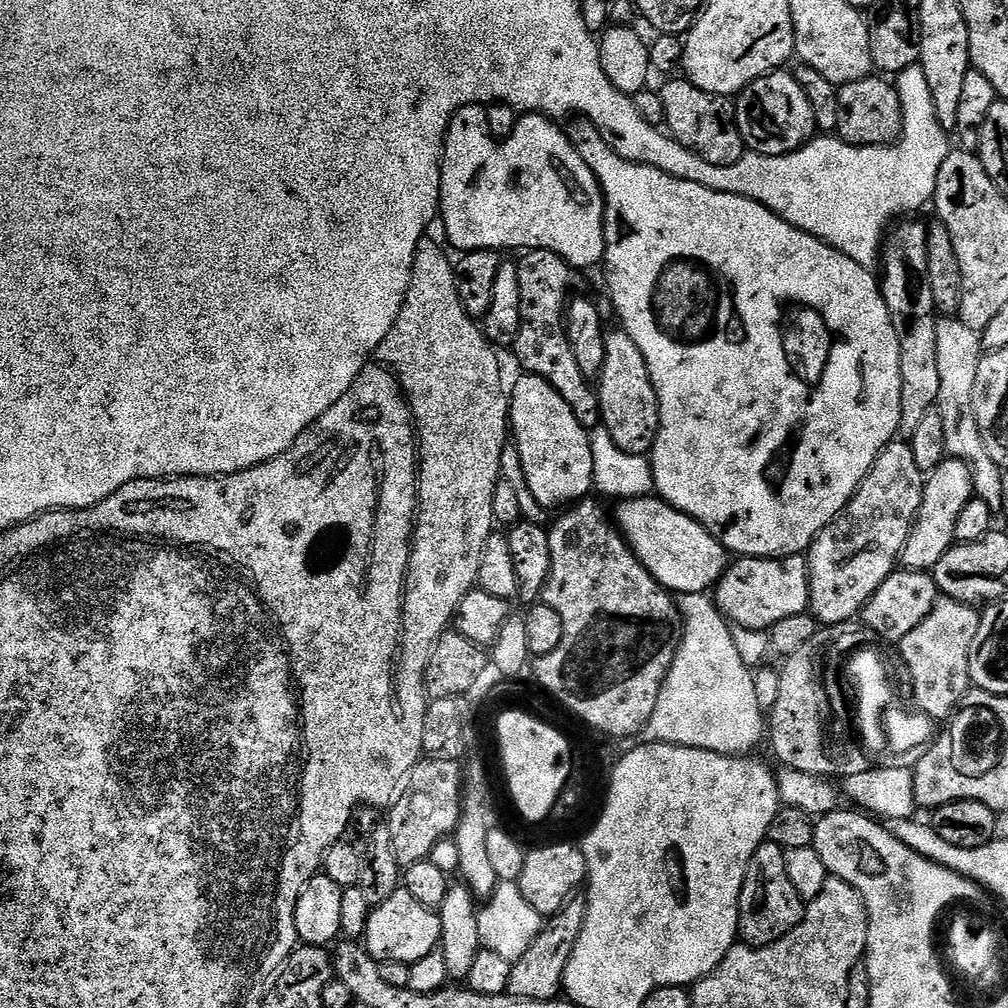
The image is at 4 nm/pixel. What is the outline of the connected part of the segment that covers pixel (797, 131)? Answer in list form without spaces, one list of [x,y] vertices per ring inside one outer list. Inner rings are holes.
[[[777,70],[758,78],[735,97],[734,103],[736,125],[749,152],[763,156],[785,156],[804,147],[817,131],[814,110],[810,110],[810,98],[806,98],[806,90],[798,86],[791,71]]]

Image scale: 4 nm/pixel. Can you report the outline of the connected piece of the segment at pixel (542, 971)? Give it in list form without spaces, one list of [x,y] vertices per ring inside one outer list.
[[[573,898],[559,912],[543,921],[538,938],[534,938],[526,954],[513,963],[507,995],[518,996],[521,1000],[554,1000],[561,995],[566,966],[570,962],[576,939],[582,934],[587,909],[583,899]]]

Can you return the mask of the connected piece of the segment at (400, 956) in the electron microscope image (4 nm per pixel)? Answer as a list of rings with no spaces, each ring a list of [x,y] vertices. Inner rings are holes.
[[[400,886],[390,898],[371,909],[362,944],[377,965],[400,963],[411,966],[440,948],[441,934],[439,915],[418,902],[418,898],[414,898],[414,894],[410,894],[407,888]]]

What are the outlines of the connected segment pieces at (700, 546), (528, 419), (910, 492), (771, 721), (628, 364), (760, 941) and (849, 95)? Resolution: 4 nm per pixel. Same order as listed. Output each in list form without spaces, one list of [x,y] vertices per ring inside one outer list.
[[[655,495],[635,497],[632,500],[620,500],[614,508],[614,523],[620,529],[621,536],[632,547],[634,555],[640,559],[642,566],[663,588],[672,594],[698,594],[715,589],[726,567],[726,549],[717,542],[696,520],[692,520],[677,508],[657,498]]]
[[[532,373],[520,375],[513,390],[510,390],[509,425],[514,446],[519,450],[523,473],[526,474],[527,485],[531,493],[546,510],[561,508],[579,503],[593,489],[593,456],[589,442],[589,431],[580,424],[570,410],[570,406],[561,398],[545,379]]]
[[[900,438],[893,440],[878,454],[874,466],[852,496],[852,501],[817,534],[815,542],[806,553],[808,607],[821,625],[831,626],[855,621],[863,613],[878,586],[882,586],[882,582],[886,582],[886,578],[897,571],[904,547],[912,533],[912,523],[916,521],[916,515],[922,506],[925,479],[926,473],[918,470],[918,462],[914,462],[911,443]]]
[[[802,646],[798,654],[790,654],[779,669],[778,699],[766,716],[766,740],[772,743],[772,752],[792,772],[802,772],[805,776],[824,778],[824,760],[820,760],[820,716],[824,716],[824,696],[820,696],[820,680],[816,680],[816,665],[812,664],[808,646]]]
[[[623,330],[609,331],[605,335],[604,346],[604,365],[594,388],[600,424],[623,451],[647,457],[652,451],[652,443],[656,441],[656,432],[660,429],[660,407],[656,402],[656,391],[648,367],[638,346]]]
[[[771,842],[760,844],[754,858],[748,863],[740,895],[739,939],[743,943],[754,948],[764,948],[768,944],[778,942],[778,938],[790,934],[790,930],[794,930],[794,926],[802,922],[805,901],[800,899],[798,893],[787,888],[783,882],[784,877],[782,849]]]
[[[873,74],[865,80],[839,85],[836,132],[845,144],[874,148],[900,139],[900,133],[904,130],[904,101],[901,93],[889,81],[888,85],[879,78],[884,79]]]

